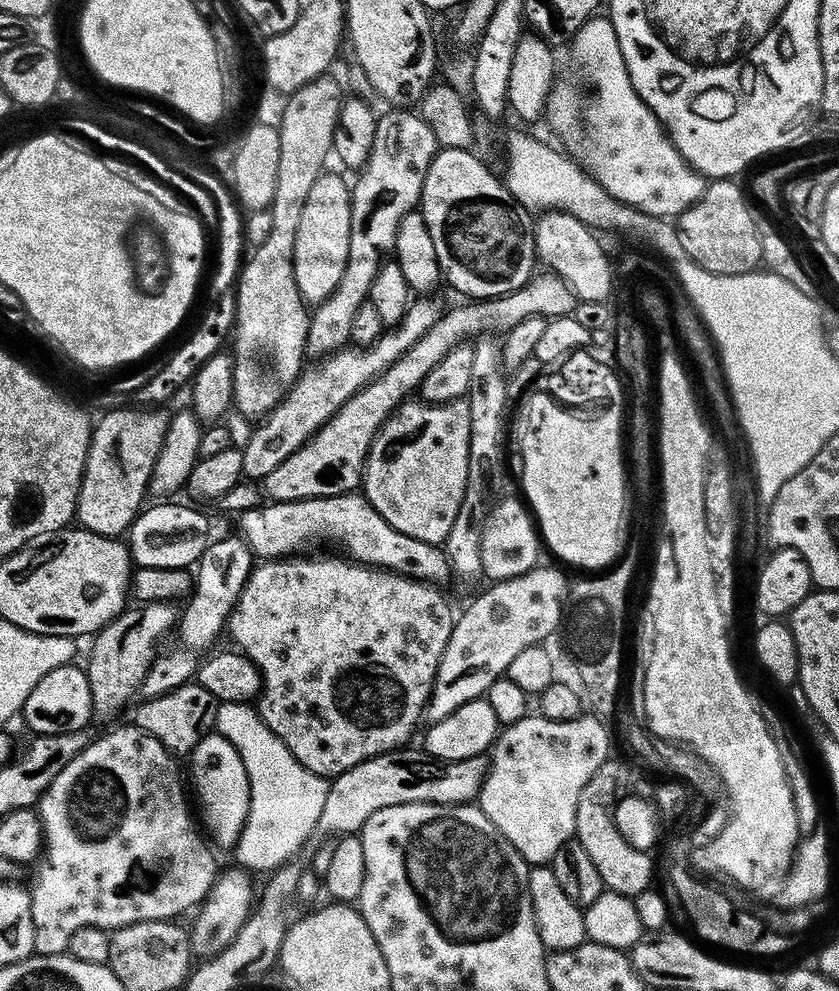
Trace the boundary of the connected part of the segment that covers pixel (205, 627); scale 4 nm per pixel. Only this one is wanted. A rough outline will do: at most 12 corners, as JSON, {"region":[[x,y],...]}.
{"region":[[239,535],[199,553],[177,624],[139,695],[189,683],[254,567]]}

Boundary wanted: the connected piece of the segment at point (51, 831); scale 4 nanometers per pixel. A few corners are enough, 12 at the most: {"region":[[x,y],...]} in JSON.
{"region":[[135,726],[40,795],[34,949],[169,921],[218,875]]}

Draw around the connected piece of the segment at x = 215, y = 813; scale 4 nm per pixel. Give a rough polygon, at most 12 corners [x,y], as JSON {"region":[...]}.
{"region":[[219,734],[192,747],[203,831],[235,849],[250,806],[246,766]]}

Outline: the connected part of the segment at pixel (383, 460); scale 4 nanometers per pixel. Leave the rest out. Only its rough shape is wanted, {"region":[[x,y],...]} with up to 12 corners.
{"region":[[409,399],[370,446],[362,494],[443,545],[464,501],[467,399]]}

